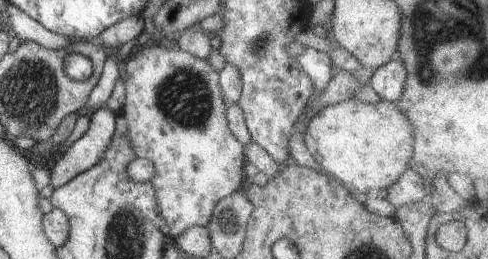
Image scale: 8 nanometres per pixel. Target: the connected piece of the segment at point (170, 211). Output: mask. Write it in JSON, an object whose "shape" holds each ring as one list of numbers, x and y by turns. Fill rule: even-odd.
{"shape":[[152,41,133,50,122,63,128,76,124,83,126,101,122,114,128,120,127,138,138,158,150,160,155,167,151,179,166,234,175,239,189,227,209,225,216,203,235,191,243,190,248,183,244,167,245,147,228,127,226,103,219,84,219,73,206,60,167,48]]}

